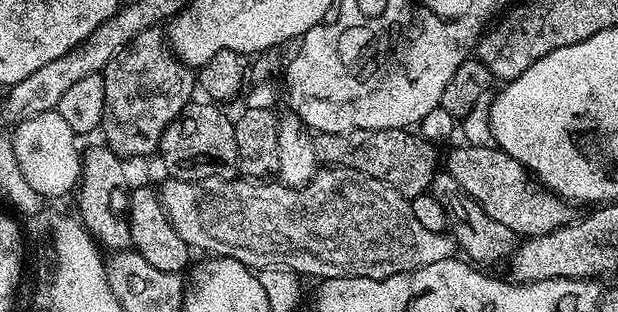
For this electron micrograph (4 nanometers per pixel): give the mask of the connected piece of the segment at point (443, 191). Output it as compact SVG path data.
M447 171L437 172L436 178L432 181L431 195L446 207L448 216L448 227L451 236L454 238L459 252L463 254L469 262L475 263L480 267L492 267L499 261L507 262L512 254L516 252L518 238L510 227L505 227L503 223L498 223L498 219L490 219L486 211L458 183L450 176Z

